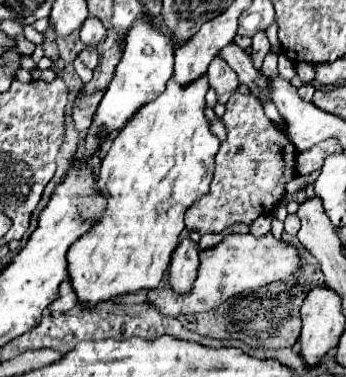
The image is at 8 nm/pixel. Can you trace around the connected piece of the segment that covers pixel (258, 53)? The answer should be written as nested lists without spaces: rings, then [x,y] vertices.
[[[261,32],[261,34],[255,34],[253,36],[253,44],[251,44],[251,60],[253,60],[253,66],[255,68],[261,68],[263,66],[263,58],[269,54],[269,40],[267,36]]]

